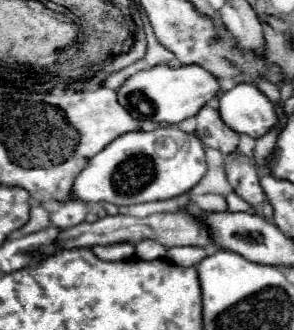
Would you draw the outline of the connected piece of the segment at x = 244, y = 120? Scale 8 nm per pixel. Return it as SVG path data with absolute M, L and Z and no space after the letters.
M248 82L224 92L220 96L218 112L232 130L254 138L264 136L276 124L274 104Z

